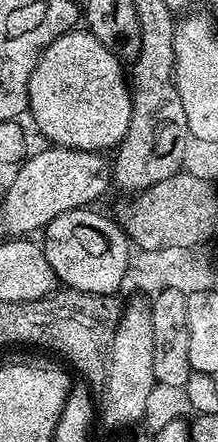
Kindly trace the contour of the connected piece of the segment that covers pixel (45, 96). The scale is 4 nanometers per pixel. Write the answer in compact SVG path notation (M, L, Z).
M67 32L53 41L39 57L29 82L27 107L29 116L35 119L35 124L39 127L40 134L47 139L44 141L52 145L86 152L106 153L108 150L114 150L125 138L131 117L131 90L125 79L124 65L118 56L105 50L105 46L101 46L101 42L97 42L97 38L90 32Z

